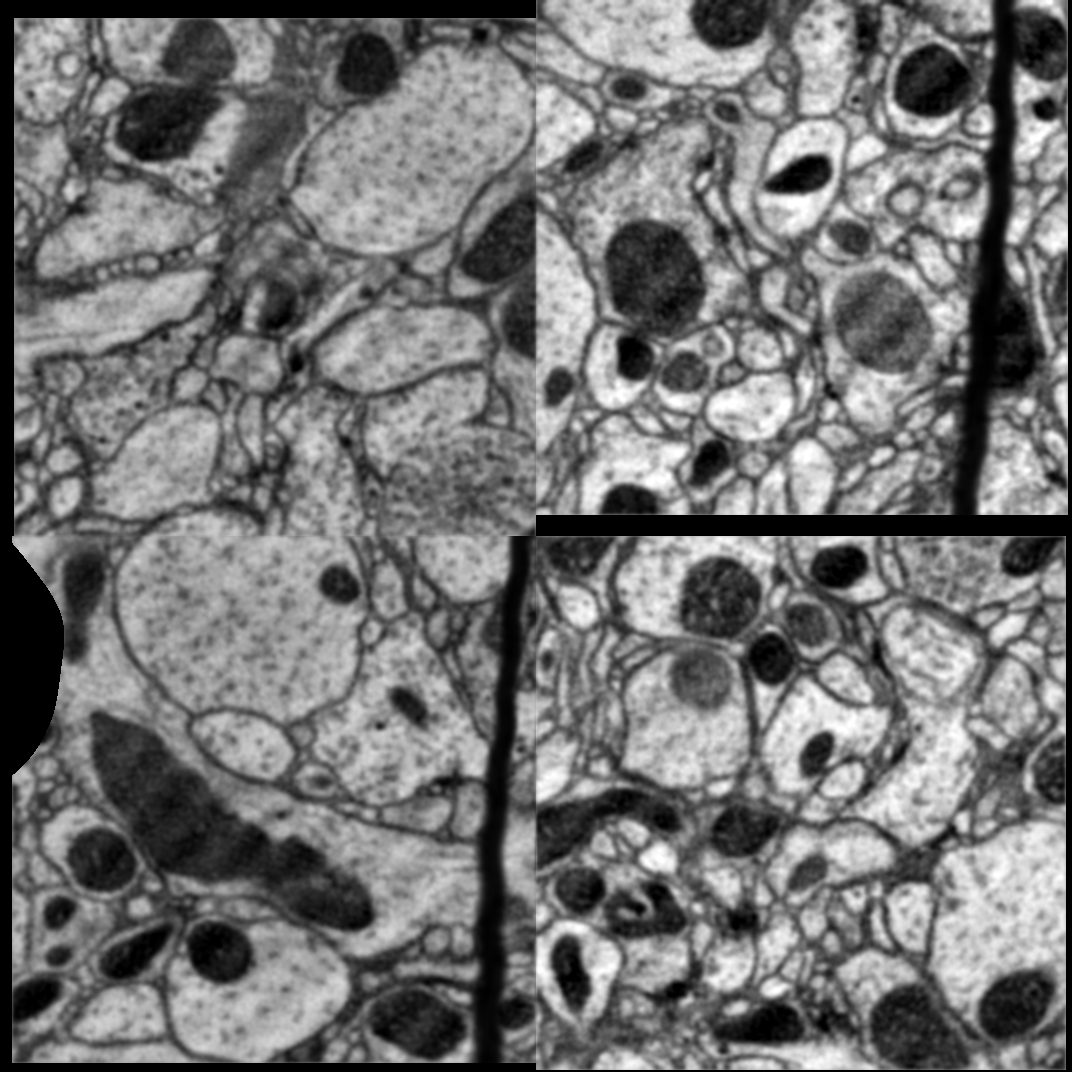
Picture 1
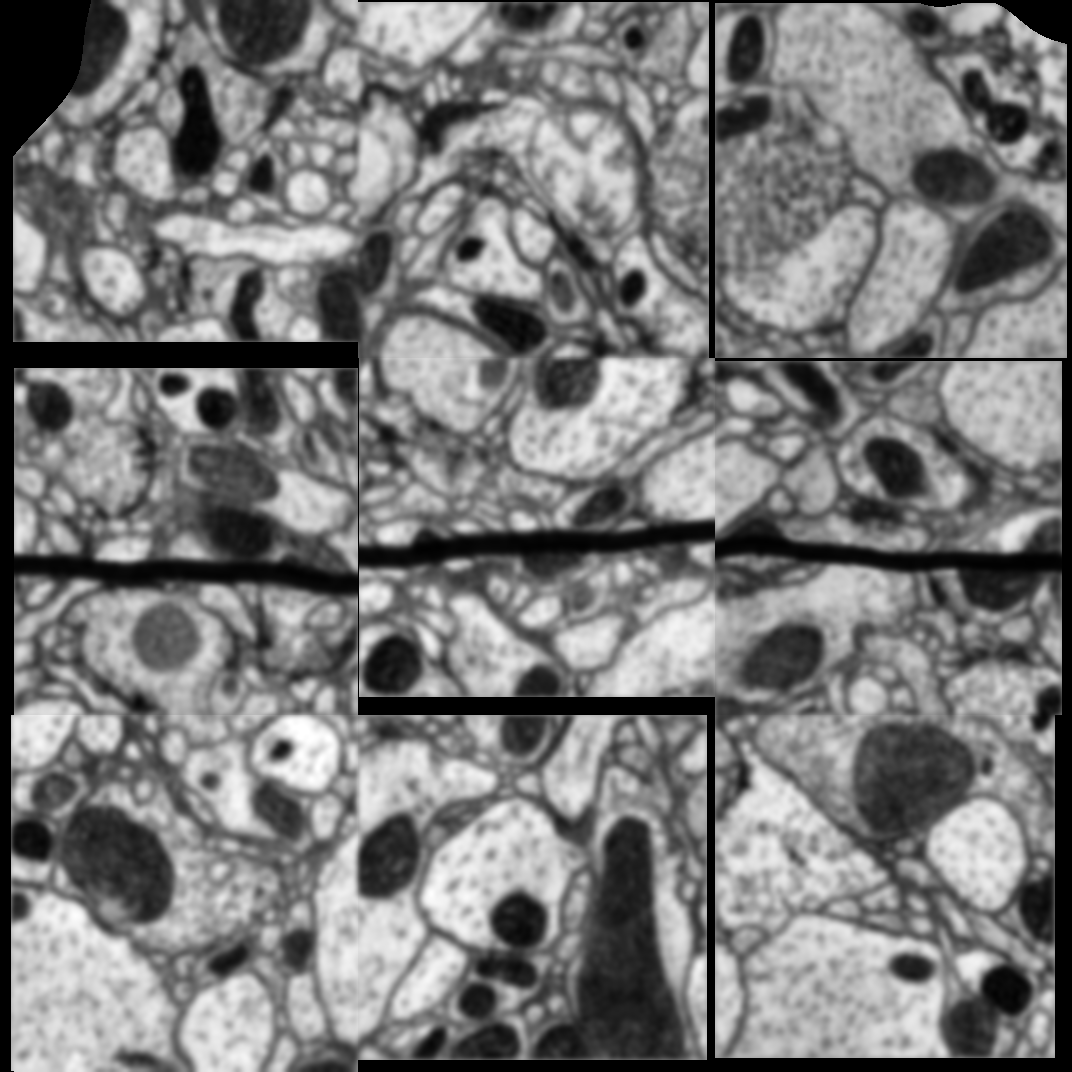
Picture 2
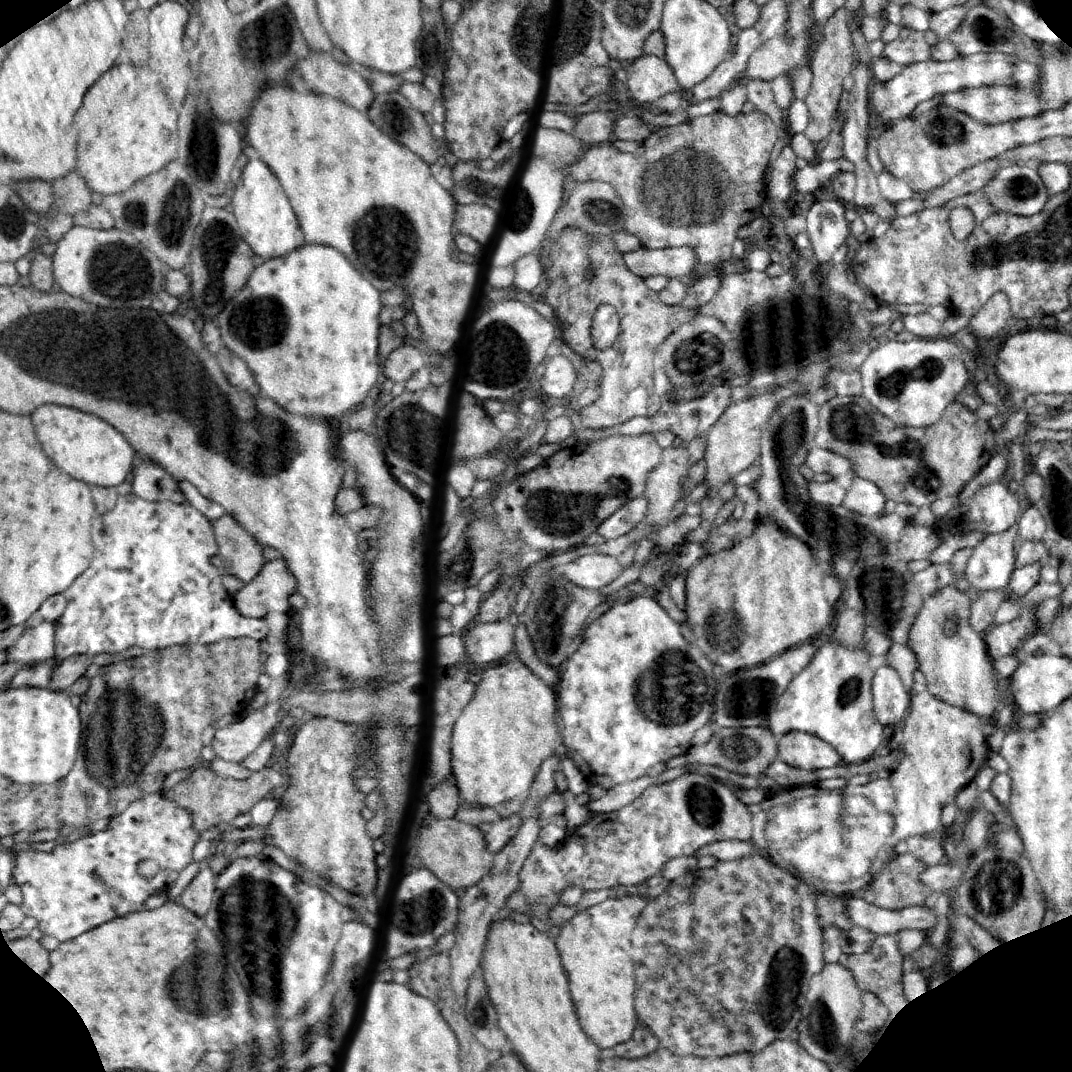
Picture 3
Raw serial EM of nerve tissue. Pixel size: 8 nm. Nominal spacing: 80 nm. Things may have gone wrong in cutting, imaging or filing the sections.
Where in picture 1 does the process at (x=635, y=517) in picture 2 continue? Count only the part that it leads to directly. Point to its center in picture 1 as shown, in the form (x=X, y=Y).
(x=65, y=497)

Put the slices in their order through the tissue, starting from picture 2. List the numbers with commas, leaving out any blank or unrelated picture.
2, 3, 1

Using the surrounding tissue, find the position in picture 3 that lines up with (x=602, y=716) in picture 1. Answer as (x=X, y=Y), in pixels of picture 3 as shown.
(x=710, y=528)

